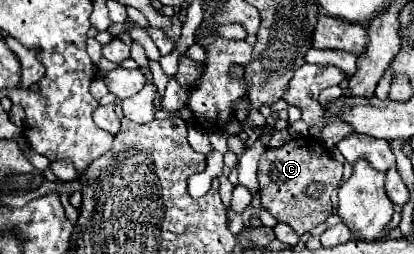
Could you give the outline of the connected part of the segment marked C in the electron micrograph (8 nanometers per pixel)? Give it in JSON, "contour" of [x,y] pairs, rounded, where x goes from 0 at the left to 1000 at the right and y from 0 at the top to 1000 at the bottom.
{"contour":[[[720,539],[691,555],[671,587],[643,587],[623,642],[623,720],[633,807],[671,862],[696,878],[720,925],[754,909],[797,839],[797,768],[826,705],[826,642],[758,539]]]}

